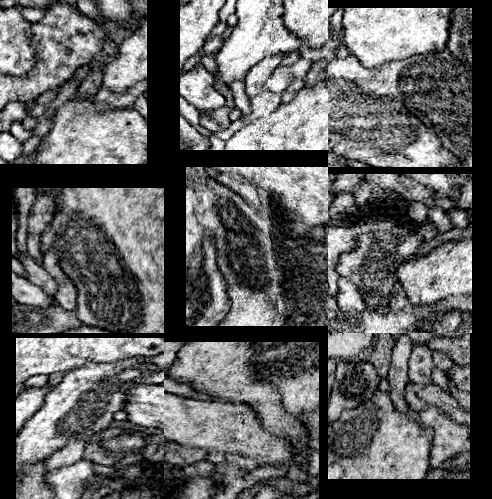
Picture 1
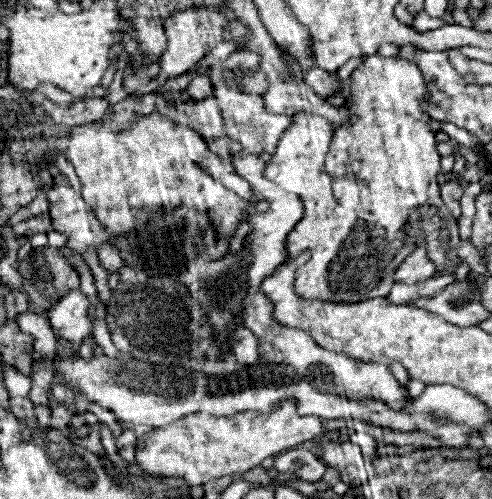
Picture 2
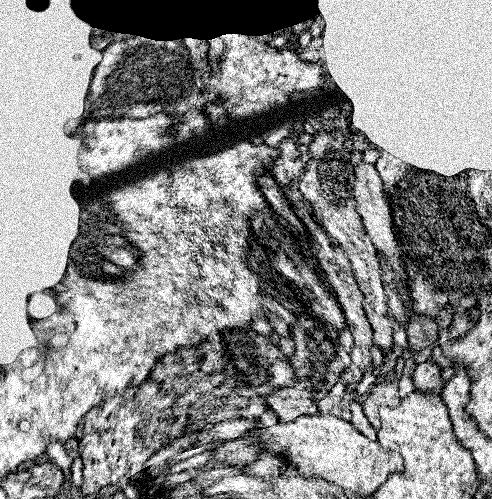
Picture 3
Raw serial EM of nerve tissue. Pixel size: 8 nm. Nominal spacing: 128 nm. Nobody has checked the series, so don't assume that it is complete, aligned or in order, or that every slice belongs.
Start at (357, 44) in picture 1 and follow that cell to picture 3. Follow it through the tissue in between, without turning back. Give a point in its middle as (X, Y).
(255, 80)

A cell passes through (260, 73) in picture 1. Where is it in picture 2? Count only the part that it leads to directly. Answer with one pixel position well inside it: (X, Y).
(198, 89)

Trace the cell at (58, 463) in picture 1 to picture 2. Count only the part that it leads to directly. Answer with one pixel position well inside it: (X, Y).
(365, 444)

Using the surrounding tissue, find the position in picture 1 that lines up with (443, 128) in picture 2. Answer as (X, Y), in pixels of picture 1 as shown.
(26, 96)

